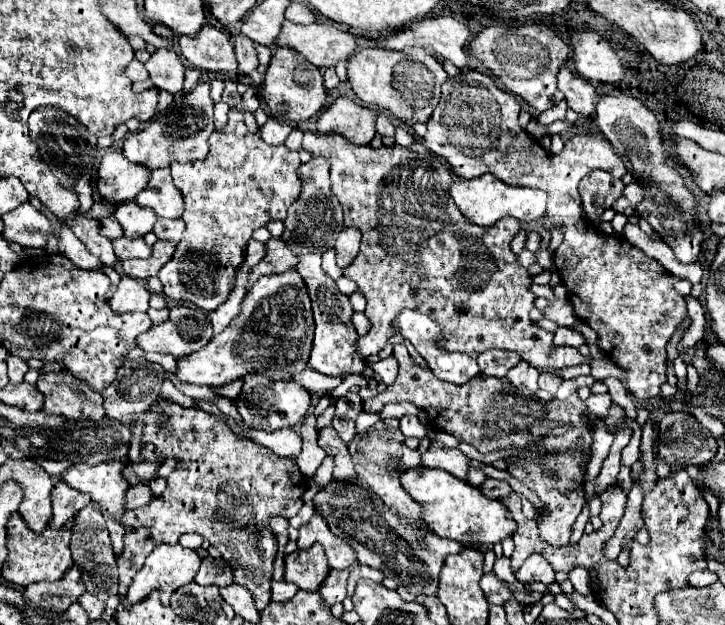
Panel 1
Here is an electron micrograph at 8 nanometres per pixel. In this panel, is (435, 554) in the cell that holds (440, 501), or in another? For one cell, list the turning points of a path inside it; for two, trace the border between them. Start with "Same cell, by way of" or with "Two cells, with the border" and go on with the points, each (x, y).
Two cells, with the border (432, 531), (432, 533), (435, 533), (437, 536), (439, 536), (439, 538), (448, 538), (449, 540), (462, 544), (464, 547)

